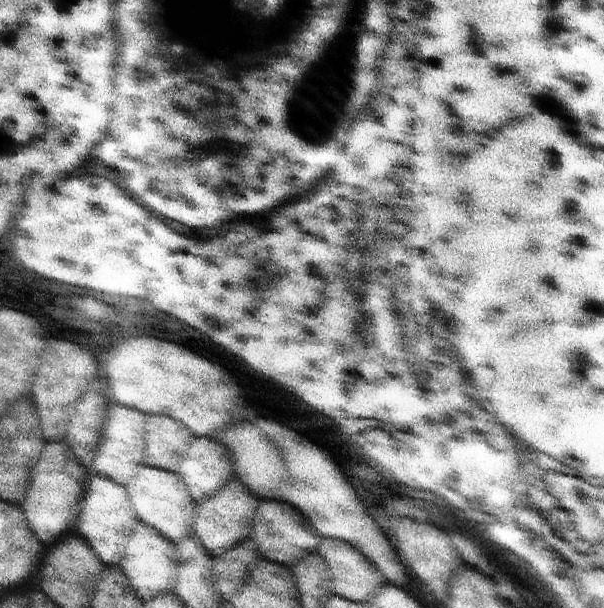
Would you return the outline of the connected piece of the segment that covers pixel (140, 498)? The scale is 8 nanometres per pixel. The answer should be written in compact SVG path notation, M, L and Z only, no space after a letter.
M144 465L143 469L139 469L139 477L135 477L135 483L127 487L139 519L158 529L159 533L175 544L181 543L185 537L191 537L191 531L195 527L195 501L191 499L185 484L182 477L169 470Z

